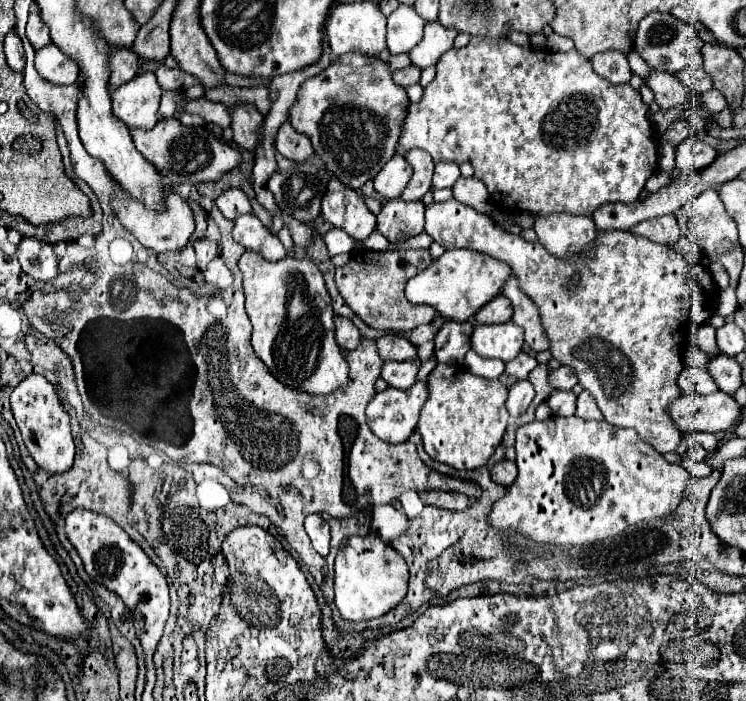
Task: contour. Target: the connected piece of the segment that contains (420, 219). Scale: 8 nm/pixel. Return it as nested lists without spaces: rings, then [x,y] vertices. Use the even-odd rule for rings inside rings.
[[[402,198],[384,204],[378,214],[378,232],[392,244],[400,244],[424,230],[424,202],[406,202]]]

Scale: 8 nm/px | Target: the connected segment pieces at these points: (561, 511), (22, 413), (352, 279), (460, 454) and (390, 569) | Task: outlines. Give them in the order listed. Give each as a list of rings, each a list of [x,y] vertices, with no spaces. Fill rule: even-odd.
[[[550,416],[548,420],[534,420],[534,422],[528,422],[524,426],[518,428],[516,432],[516,464],[518,464],[518,478],[514,480],[514,484],[508,488],[506,496],[502,500],[498,500],[490,512],[490,524],[494,528],[498,528],[500,532],[520,532],[536,542],[542,542],[542,544],[580,544],[580,546],[586,546],[586,544],[594,544],[598,540],[604,540],[604,538],[612,538],[612,536],[618,536],[622,534],[628,526],[634,526],[642,520],[652,520],[652,518],[664,518],[668,516],[680,502],[682,494],[684,494],[684,488],[690,480],[690,474],[684,470],[684,466],[678,466],[678,464],[670,464],[662,458],[662,454],[658,454],[650,444],[646,444],[644,440],[638,438],[638,434],[632,430],[632,428],[620,428],[620,426],[612,426],[608,424],[606,420],[582,420],[578,416],[568,416],[568,418],[562,418],[562,416]]]
[[[28,374],[14,388],[10,396],[10,404],[12,404],[12,414],[16,418],[16,424],[22,432],[22,440],[30,450],[32,458],[36,460],[36,464],[50,474],[70,470],[74,464],[76,446],[70,430],[70,416],[56,394],[56,386],[50,384],[42,374]]]
[[[396,250],[396,252],[352,252],[346,266],[336,268],[336,288],[350,306],[350,310],[368,326],[378,330],[410,332],[420,324],[430,324],[434,308],[418,308],[404,296],[406,282],[432,262],[430,250]],[[368,254],[368,262],[366,262]]]
[[[438,364],[428,376],[430,398],[420,410],[418,432],[424,450],[432,460],[444,462],[456,470],[474,470],[488,462],[508,426],[506,394],[508,388],[500,380],[482,380],[466,372],[464,366]]]
[[[378,534],[350,536],[338,550],[336,556],[336,606],[346,620],[368,620],[390,612],[404,596],[408,588],[408,566],[402,554],[390,544],[380,540]]]

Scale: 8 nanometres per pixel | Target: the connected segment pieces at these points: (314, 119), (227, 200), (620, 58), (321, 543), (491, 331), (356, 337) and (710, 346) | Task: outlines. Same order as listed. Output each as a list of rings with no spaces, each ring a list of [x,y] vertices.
[[[350,52],[350,56],[340,56],[338,62],[332,62],[322,74],[302,84],[302,92],[298,92],[298,104],[290,108],[290,124],[294,124],[298,132],[304,132],[312,140],[314,152],[326,162],[326,168],[332,170],[342,184],[360,190],[362,184],[372,180],[378,170],[396,154],[396,144],[408,106],[410,100],[406,88],[394,82],[388,62],[368,60],[368,56]]]
[[[228,188],[228,190],[224,190],[224,192],[216,198],[216,206],[218,206],[220,212],[222,212],[226,218],[230,218],[230,220],[234,220],[234,218],[240,216],[240,214],[252,212],[252,206],[250,206],[246,194],[244,194],[242,190],[238,190],[238,188]]]
[[[598,52],[592,60],[594,72],[606,76],[612,84],[626,84],[632,78],[632,70],[628,66],[628,58],[622,52]]]
[[[310,514],[306,518],[306,532],[310,536],[310,542],[314,550],[320,556],[328,556],[330,552],[330,526],[320,514]]]
[[[512,320],[506,324],[474,324],[470,340],[480,356],[510,362],[522,350],[524,332]]]
[[[336,316],[334,322],[336,322],[338,346],[344,350],[356,350],[362,344],[362,334],[358,332],[358,328],[350,320],[340,318],[340,316]]]
[[[702,324],[702,328],[698,328],[698,332],[696,332],[696,342],[698,342],[698,346],[706,354],[718,352],[718,346],[716,346],[716,328],[710,326],[710,324]]]

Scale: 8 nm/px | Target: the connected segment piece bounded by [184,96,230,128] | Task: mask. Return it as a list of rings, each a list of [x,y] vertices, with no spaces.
[[[200,96],[198,100],[188,102],[184,110],[202,116],[210,124],[218,124],[222,128],[230,126],[230,108],[222,102],[210,102],[206,96]]]

